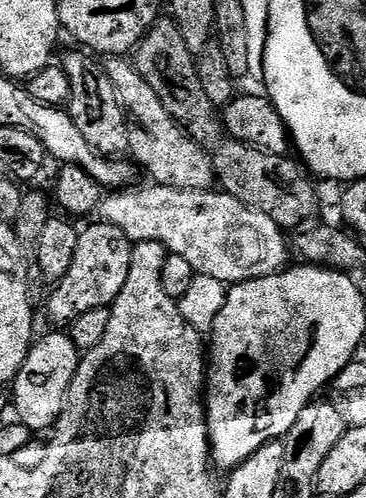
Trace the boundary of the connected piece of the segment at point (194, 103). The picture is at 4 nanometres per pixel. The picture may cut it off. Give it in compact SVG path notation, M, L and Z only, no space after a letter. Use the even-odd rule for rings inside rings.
M158 19L149 33L137 43L131 59L139 74L147 78L147 86L155 90L159 102L163 102L178 124L187 129L189 137L196 144L204 145L207 149L213 160L216 183L224 192L267 214L267 218L271 218L283 230L300 229L316 217L313 215L317 212L317 188L296 159L293 161L289 160L288 155L276 156L270 152L261 152L228 134L220 136L220 132L223 132L222 121L203 90L195 53L187 50L187 42L183 42L183 34L179 34L179 26L174 20Z

